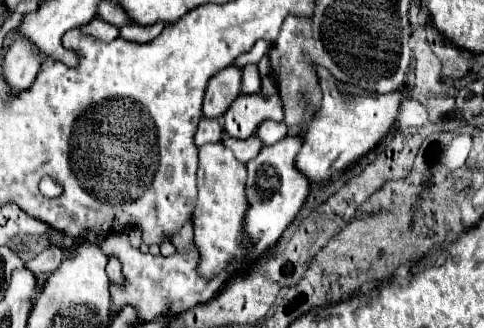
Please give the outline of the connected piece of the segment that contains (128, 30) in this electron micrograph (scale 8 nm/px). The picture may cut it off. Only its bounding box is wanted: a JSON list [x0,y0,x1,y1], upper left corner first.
[120,22,164,42]

